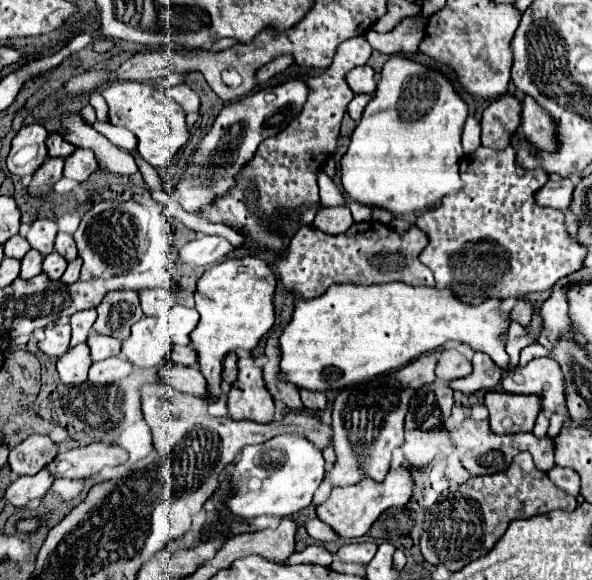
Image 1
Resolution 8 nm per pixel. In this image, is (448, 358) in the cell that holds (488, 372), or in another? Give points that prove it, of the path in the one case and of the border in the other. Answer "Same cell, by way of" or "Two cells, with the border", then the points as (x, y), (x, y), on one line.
Two cells, with the border (448, 383), (451, 380), (454, 380), (455, 378), (462, 378), (467, 376), (467, 374), (470, 374), (472, 372), (472, 361)

